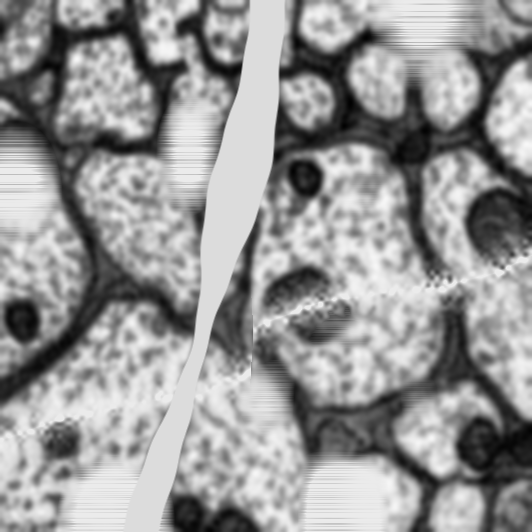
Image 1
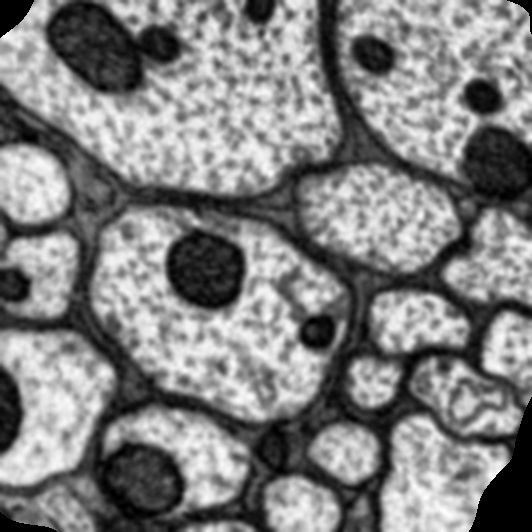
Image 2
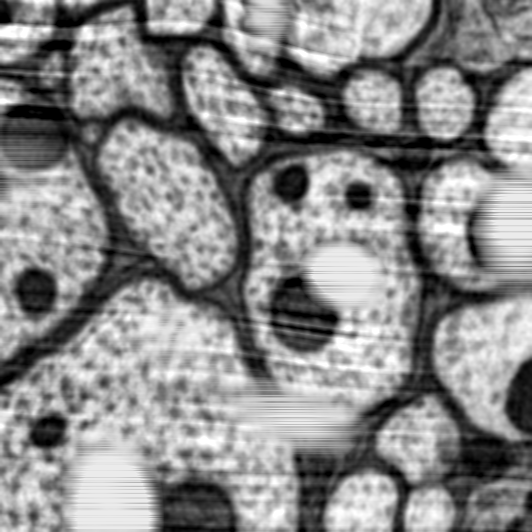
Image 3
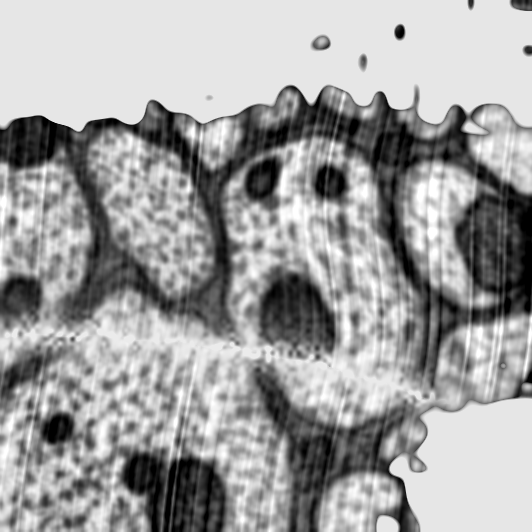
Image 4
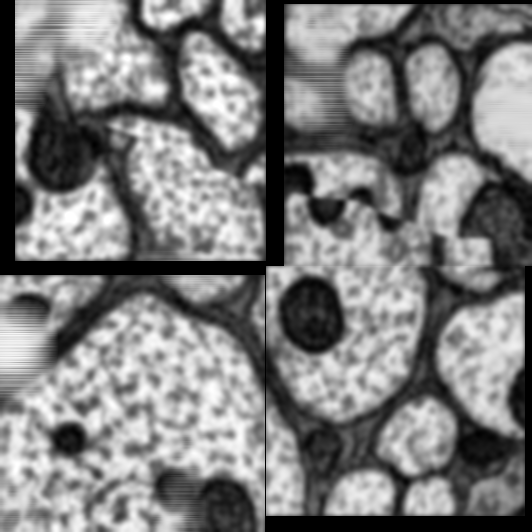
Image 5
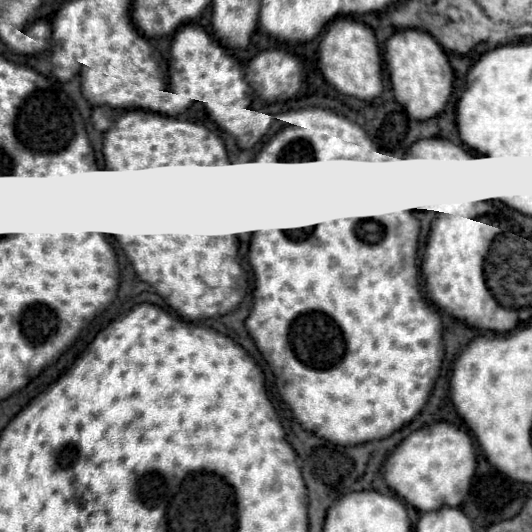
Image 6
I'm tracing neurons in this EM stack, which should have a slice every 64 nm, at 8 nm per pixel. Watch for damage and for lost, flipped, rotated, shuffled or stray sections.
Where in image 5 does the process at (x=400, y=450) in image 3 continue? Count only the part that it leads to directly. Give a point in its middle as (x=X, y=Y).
(x=419, y=436)

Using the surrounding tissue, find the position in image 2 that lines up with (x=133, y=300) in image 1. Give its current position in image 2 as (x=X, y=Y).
(x=334, y=150)

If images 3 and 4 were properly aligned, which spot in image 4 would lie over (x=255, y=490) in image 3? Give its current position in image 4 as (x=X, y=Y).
(x=246, y=477)

